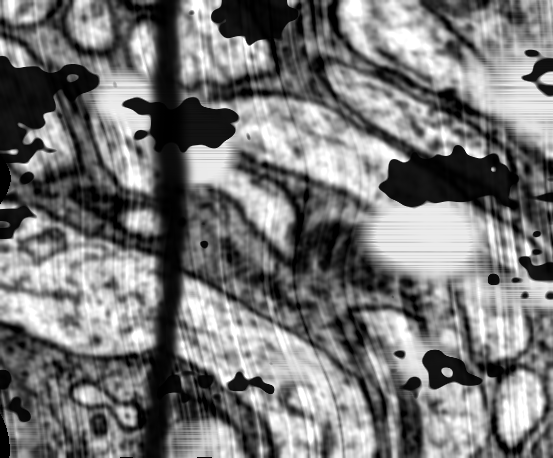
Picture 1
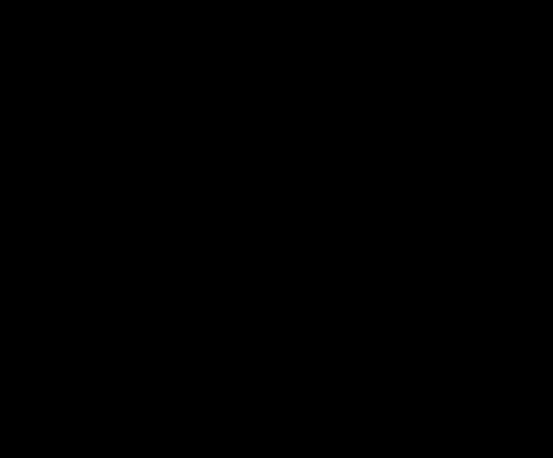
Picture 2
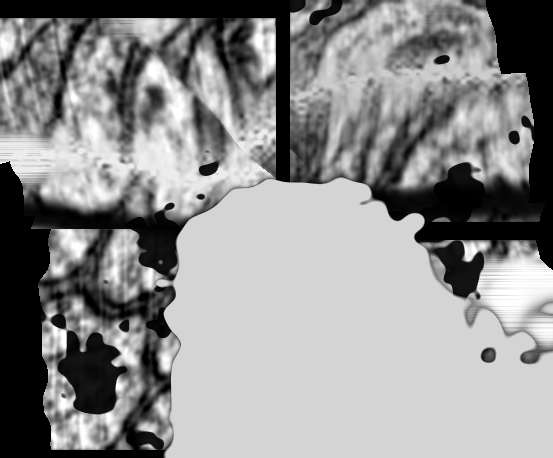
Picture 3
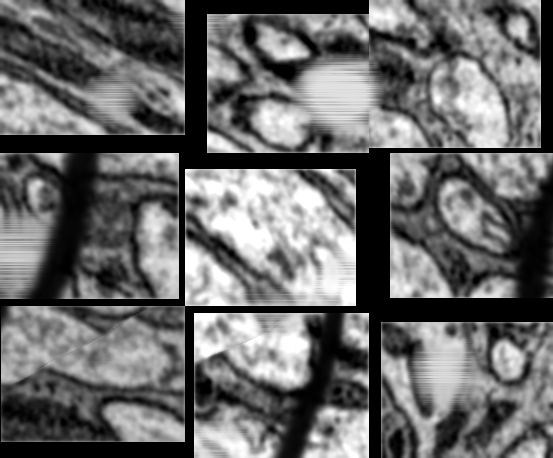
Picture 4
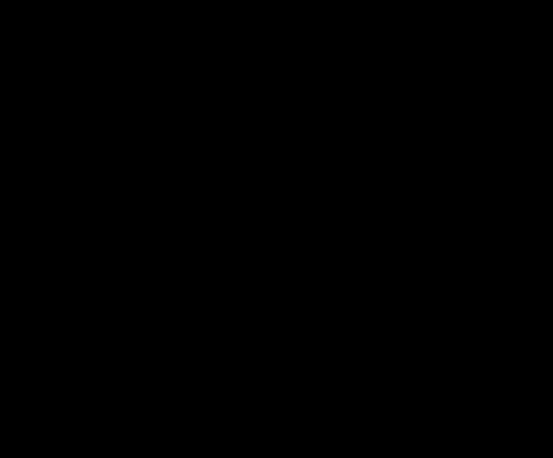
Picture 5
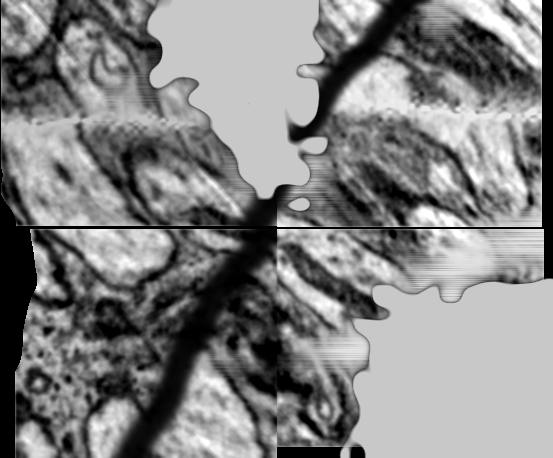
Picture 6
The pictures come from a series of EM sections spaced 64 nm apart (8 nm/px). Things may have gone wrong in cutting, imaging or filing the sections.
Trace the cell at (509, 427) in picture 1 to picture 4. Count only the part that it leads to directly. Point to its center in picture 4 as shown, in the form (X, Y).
(511, 364)

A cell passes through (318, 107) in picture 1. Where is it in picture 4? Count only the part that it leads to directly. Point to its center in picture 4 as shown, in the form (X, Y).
(156, 435)

